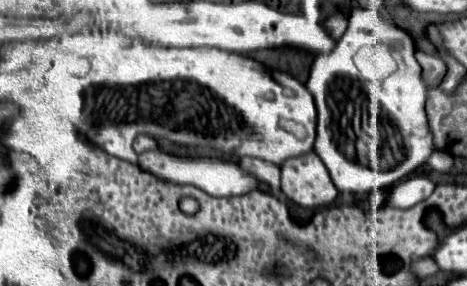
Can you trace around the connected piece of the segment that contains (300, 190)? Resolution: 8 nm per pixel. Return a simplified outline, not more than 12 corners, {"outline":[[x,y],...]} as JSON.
{"outline":[[314,152],[282,166],[282,192],[306,208],[338,196]]}

